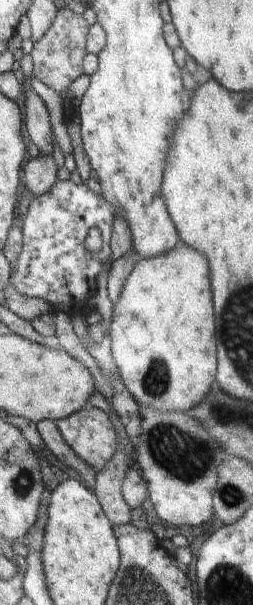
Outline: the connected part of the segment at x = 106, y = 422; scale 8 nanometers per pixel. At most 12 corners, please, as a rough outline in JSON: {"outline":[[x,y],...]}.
{"outline":[[88,405],[55,423],[97,473],[118,452],[109,414]]}

